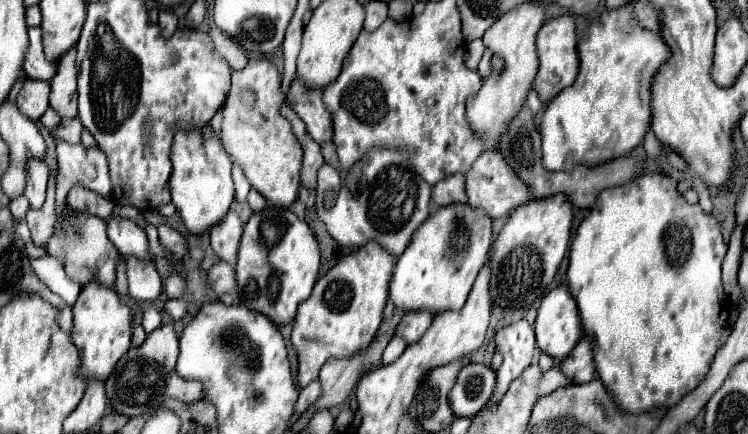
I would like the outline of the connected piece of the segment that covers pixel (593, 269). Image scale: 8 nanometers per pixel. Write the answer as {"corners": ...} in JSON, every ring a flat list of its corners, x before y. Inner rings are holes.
{"corners":[[644,172,640,178,636,178,628,184,606,188,606,190,608,192,600,192,598,200,594,202,594,206,590,210,590,216,582,220,582,224,578,226,578,232,572,240,570,266,568,266,568,288,578,302,582,330,588,338,592,338,593,360,597,375,600,376,602,384,608,388,608,392,612,394,612,398,616,400,616,404,622,410,634,412,634,414,652,412,652,410,658,410,658,408,668,410,668,408,676,406,688,392,692,392,704,380,704,376,708,374,710,364,714,360,714,354,718,350,722,330,726,326,728,310,730,310,728,296,722,288,722,260,726,256,728,246,722,240,718,220,712,214,706,214,700,208,700,204,688,204,682,198,682,194,676,190,674,178,670,178,666,174]]}

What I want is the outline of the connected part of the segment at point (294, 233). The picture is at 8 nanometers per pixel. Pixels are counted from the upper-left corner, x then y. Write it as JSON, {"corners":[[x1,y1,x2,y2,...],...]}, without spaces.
{"corners":[[268,206,266,210,252,214,252,218,244,226,236,266,242,304,268,316,278,326,288,324,294,320,298,304,310,296,318,280,318,270,318,240,304,220,300,220,292,210,278,206]]}

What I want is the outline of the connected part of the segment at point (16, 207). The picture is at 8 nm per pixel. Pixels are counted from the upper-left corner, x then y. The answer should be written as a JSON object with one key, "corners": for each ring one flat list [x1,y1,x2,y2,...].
{"corners":[[16,196,12,202,10,202,10,212,16,220,24,220,24,212,28,212,28,200,24,196]]}

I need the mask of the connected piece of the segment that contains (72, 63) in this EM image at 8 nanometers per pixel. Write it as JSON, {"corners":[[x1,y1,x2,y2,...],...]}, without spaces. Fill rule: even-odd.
{"corners":[[72,48,58,60,56,76,50,80,50,106,62,116,72,118,78,114,78,68,76,68,76,50]]}

